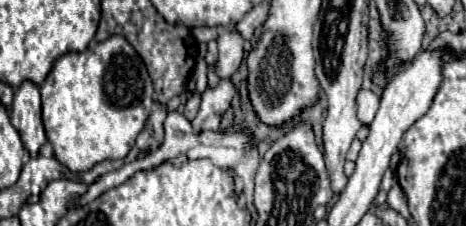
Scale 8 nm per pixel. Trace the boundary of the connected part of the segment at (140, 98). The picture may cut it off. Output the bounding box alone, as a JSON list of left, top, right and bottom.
[39,35,153,173]

